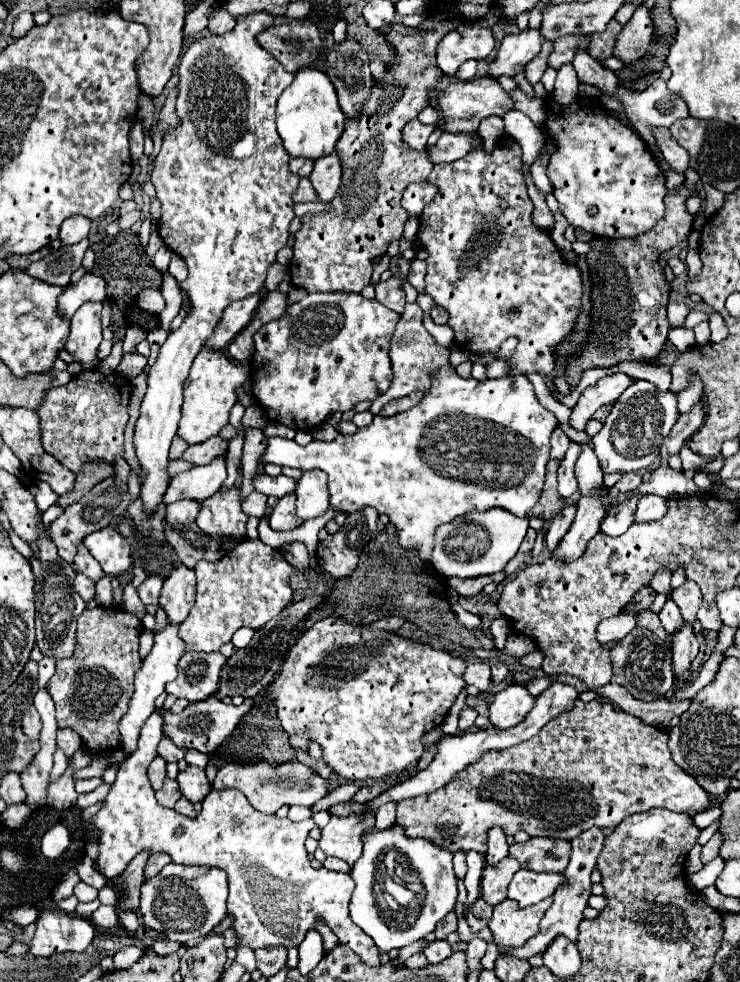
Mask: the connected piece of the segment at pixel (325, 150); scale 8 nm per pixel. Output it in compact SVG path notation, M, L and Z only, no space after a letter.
M312 68L296 72L294 84L280 94L276 104L276 128L282 138L284 150L292 158L318 160L322 156L332 154L336 138L340 138L340 132L344 128L344 120L346 116L338 106L338 96L332 82L324 72Z

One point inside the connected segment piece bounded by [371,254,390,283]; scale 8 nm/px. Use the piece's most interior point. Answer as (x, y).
(382, 262)

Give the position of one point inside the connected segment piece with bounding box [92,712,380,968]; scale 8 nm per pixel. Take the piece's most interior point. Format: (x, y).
(275, 897)

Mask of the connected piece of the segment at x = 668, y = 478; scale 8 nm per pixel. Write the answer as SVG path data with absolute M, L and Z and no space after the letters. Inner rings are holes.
M658 466L650 478L650 482L642 482L636 490L630 494L658 494L662 498L678 498L678 492L692 490L692 480L684 476L682 470L672 470L670 466Z

